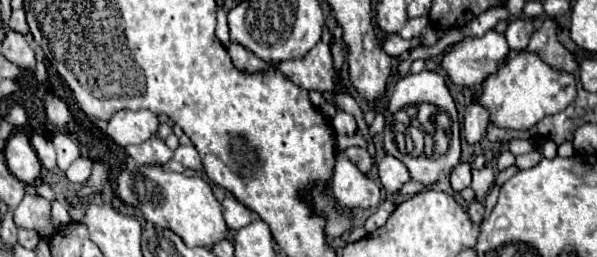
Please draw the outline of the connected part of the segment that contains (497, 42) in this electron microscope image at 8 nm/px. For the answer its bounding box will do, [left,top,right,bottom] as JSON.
[442,30,508,86]

